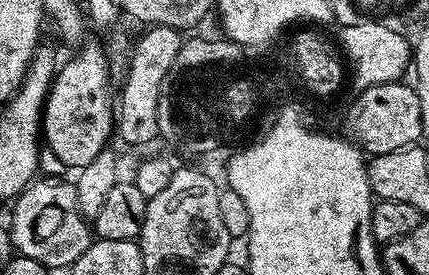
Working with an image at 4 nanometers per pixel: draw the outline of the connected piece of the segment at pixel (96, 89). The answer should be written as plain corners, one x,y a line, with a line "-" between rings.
86,43
77,50
70,62
54,74
50,96
42,110
42,137
45,148
67,170
77,171
91,165
102,150
111,144
116,129
116,105
110,101
110,58
107,50

